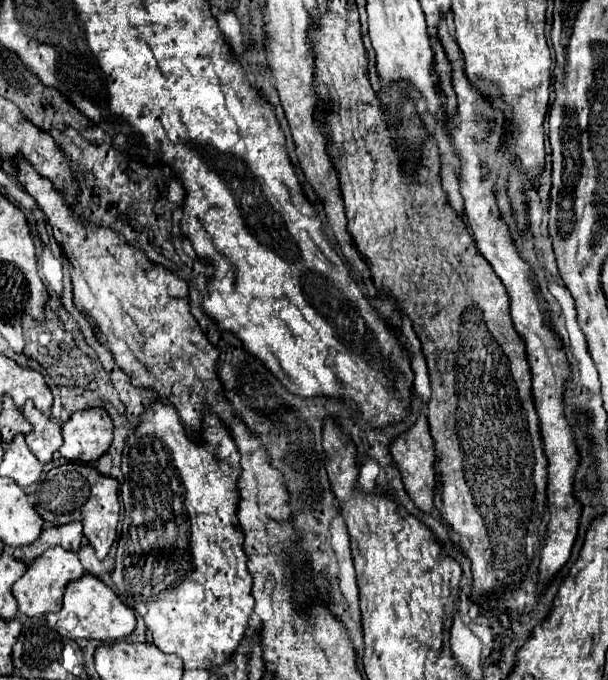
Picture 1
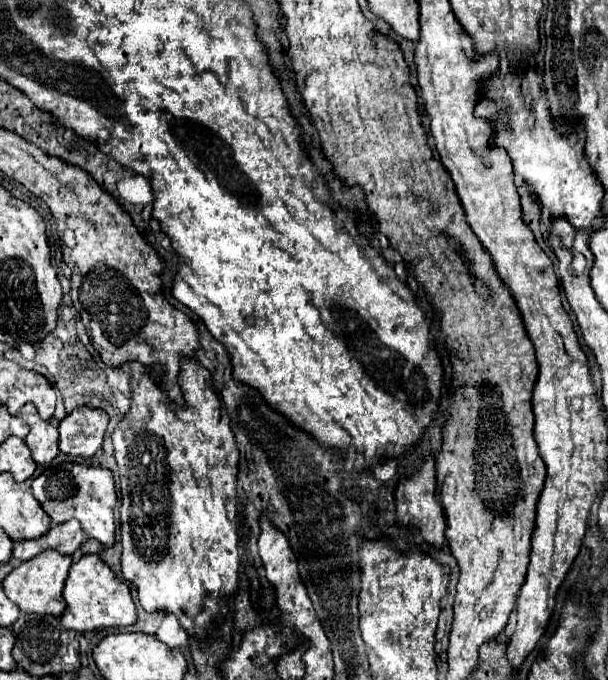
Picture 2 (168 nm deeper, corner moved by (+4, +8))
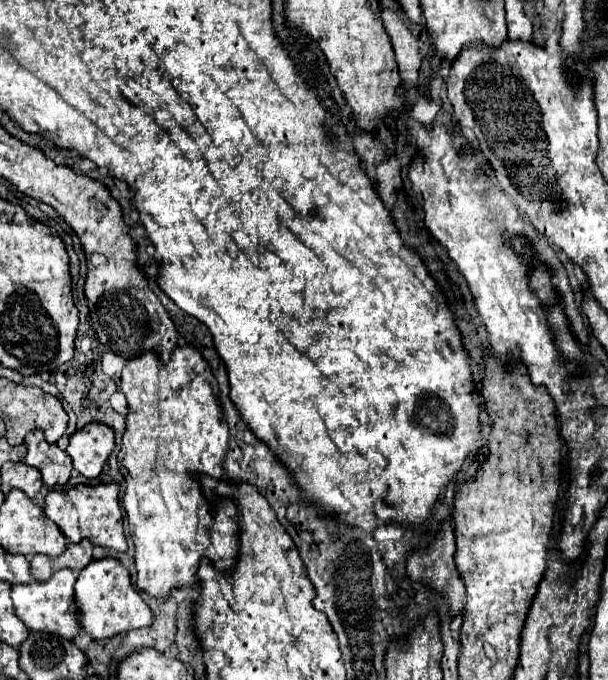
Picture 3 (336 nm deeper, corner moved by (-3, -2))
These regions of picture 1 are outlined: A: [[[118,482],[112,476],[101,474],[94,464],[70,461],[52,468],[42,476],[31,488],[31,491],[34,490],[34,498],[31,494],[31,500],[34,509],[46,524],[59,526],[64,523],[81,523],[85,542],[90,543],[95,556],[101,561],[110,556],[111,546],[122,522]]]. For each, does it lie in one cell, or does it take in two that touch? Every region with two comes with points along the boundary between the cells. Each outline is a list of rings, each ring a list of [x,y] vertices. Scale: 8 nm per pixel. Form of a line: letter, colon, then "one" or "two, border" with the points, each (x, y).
A: one

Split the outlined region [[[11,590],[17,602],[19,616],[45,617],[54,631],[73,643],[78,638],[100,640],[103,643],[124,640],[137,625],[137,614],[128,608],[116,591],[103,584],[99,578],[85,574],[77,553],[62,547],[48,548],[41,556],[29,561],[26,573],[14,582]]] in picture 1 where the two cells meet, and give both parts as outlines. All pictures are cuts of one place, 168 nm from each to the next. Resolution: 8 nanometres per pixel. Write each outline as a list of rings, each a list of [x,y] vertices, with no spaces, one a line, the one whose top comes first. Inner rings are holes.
[[[62,547],[48,548],[41,556],[28,562],[28,569],[12,586],[12,594],[17,602],[19,616],[45,617],[46,613],[59,612],[62,608],[64,592],[69,582],[85,575],[77,553]]]
[[[85,574],[69,582],[65,588],[62,608],[59,612],[46,613],[45,620],[59,635],[74,643],[80,639],[94,639],[103,643],[124,640],[137,625],[136,613],[128,608],[111,587],[99,578]]]

